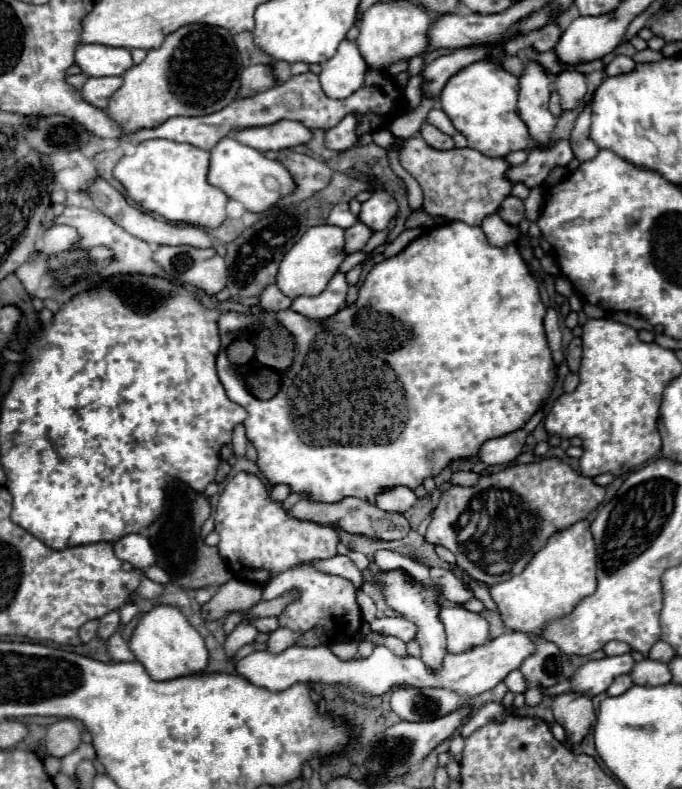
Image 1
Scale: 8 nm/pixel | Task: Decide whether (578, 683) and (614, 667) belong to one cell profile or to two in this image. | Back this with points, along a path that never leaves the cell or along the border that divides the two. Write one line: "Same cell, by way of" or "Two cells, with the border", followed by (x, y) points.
Same cell, by way of (597, 677)

